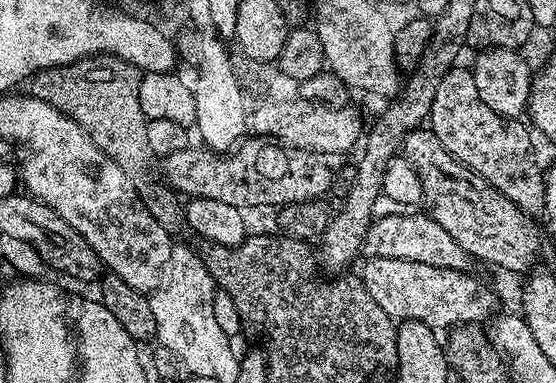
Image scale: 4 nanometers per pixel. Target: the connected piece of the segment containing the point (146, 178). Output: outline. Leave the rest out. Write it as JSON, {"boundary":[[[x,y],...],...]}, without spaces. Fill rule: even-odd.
{"boundary":[[[87,56],[85,60],[33,72],[27,81],[26,92],[78,122],[85,134],[100,147],[101,153],[113,160],[126,178],[130,178],[142,206],[154,214],[155,220],[166,231],[176,234],[186,224],[185,205],[176,191],[161,179],[157,169],[156,172],[152,169],[154,157],[146,142],[149,120],[142,114],[142,106],[138,103],[141,75],[140,69],[129,60],[119,60],[116,56]]]}

